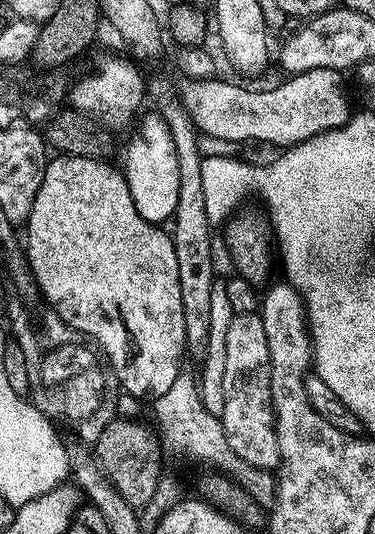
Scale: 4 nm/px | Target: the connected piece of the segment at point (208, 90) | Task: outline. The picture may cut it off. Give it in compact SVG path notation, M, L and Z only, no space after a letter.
M315 68L311 72L290 74L278 86L269 86L266 90L248 90L245 86L236 86L233 82L219 82L210 79L205 81L182 81L179 97L181 105L189 114L189 119L202 135L218 138L221 142L266 142L269 146L288 148L298 146L300 142L311 140L329 130L338 130L351 117L349 98L341 87L342 75L331 68Z

